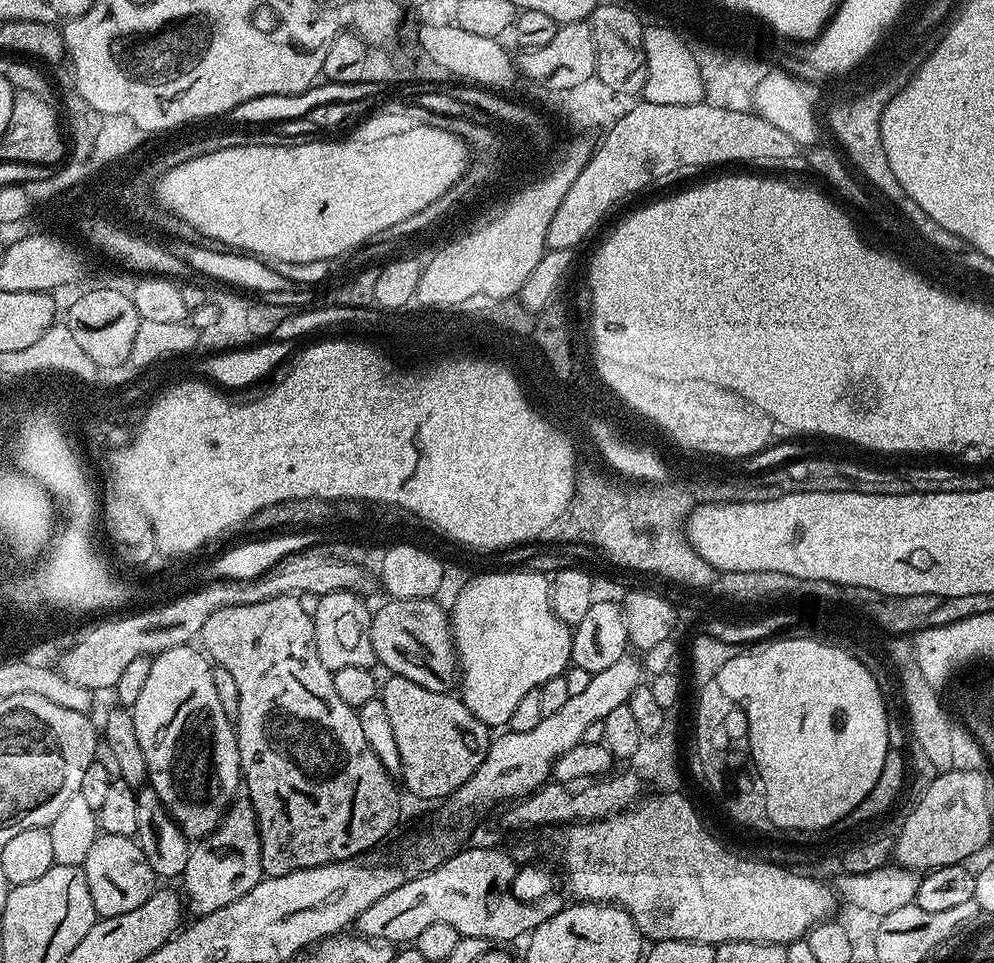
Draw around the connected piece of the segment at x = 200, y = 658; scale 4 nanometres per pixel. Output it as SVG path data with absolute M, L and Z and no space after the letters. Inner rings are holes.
M185 646L159 653L152 660L150 678L146 678L146 686L142 694L138 694L138 702L130 708L134 734L138 734L138 746L142 746L142 754L146 754L147 783L156 791L156 797L172 816L172 821L189 838L209 836L220 824L232 801L237 799L239 792L236 791L242 788L240 755L233 721L214 691L213 665L209 657L203 651L195 652L194 649Z

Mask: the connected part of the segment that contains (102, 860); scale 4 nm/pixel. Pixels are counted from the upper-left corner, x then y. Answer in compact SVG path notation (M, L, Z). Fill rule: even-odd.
M97 835L82 867L86 874L86 886L90 886L94 910L100 918L127 914L129 910L142 906L142 902L146 902L146 898L150 898L158 888L158 877L150 862L146 862L146 854L142 854L135 839L130 836Z

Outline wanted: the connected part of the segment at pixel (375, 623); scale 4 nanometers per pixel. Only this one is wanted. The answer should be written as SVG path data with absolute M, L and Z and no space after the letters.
M391 598L385 599L385 604L378 607L372 613L372 625L370 626L370 642L374 642L374 654L378 661L379 667L382 669L389 668L387 671L394 676L402 678L410 678L410 682L418 682L418 686L426 686L426 690L434 690L435 692L451 693L458 684L458 661L456 658L456 644L452 640L452 625L450 623L449 613L440 604L436 604L435 599L430 600L394 600Z

